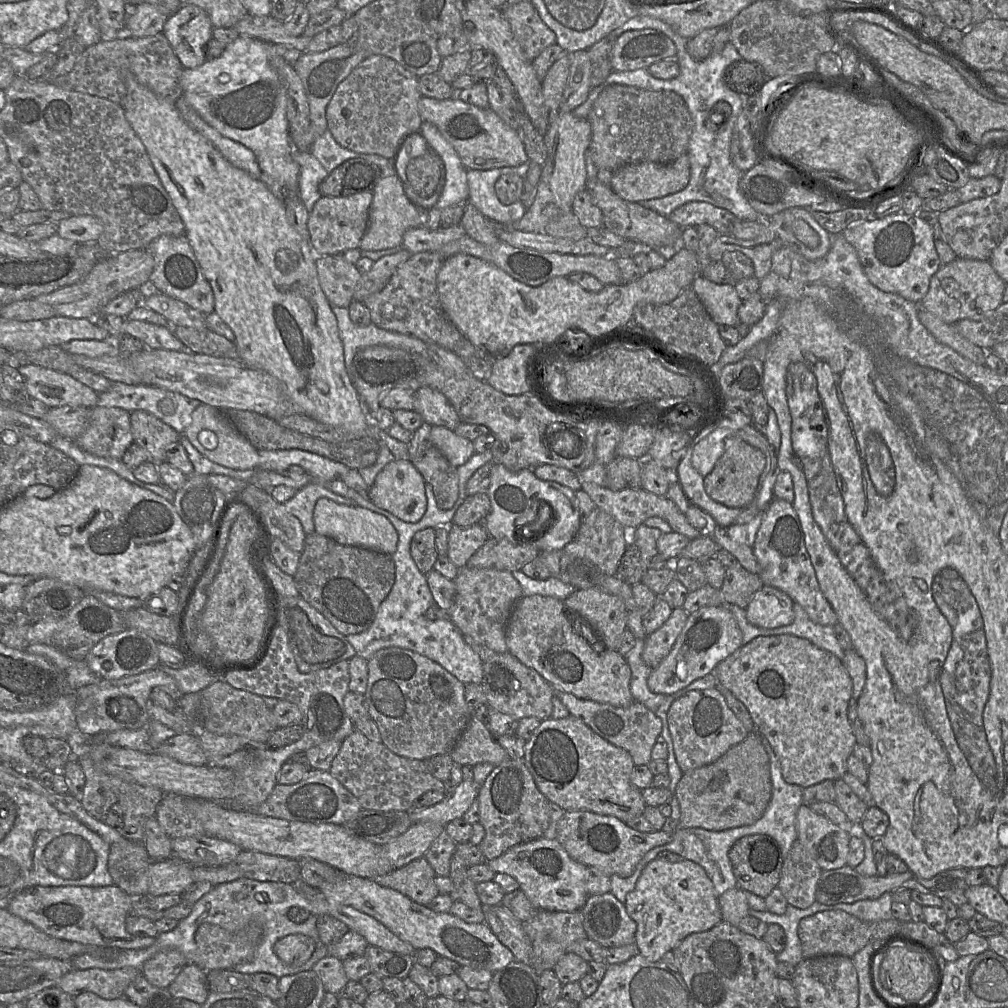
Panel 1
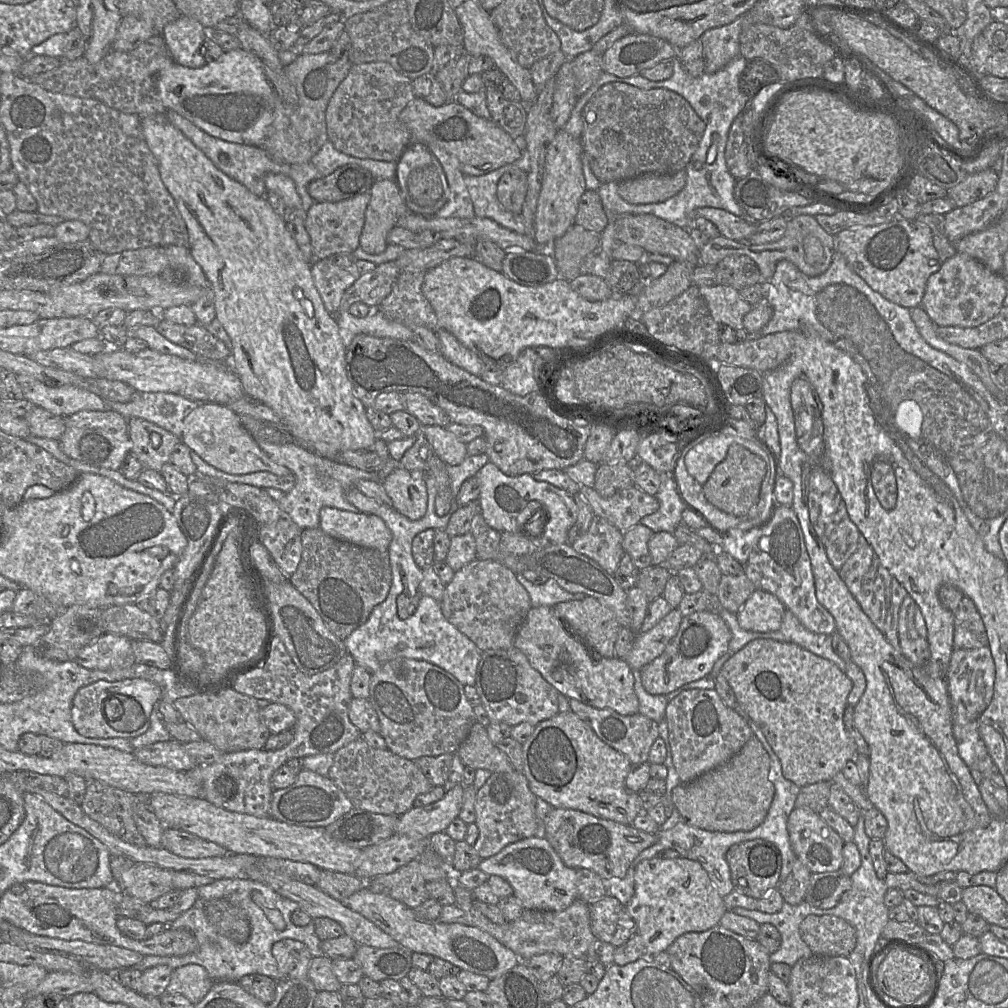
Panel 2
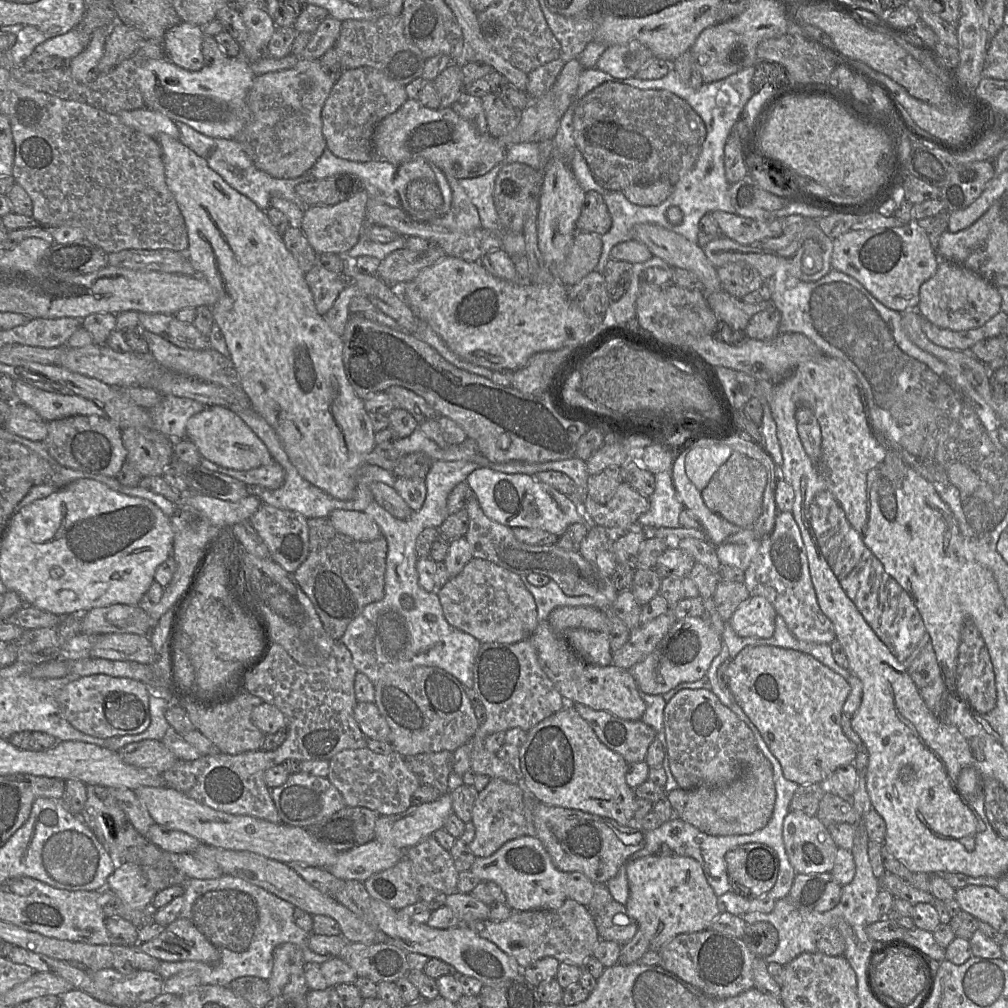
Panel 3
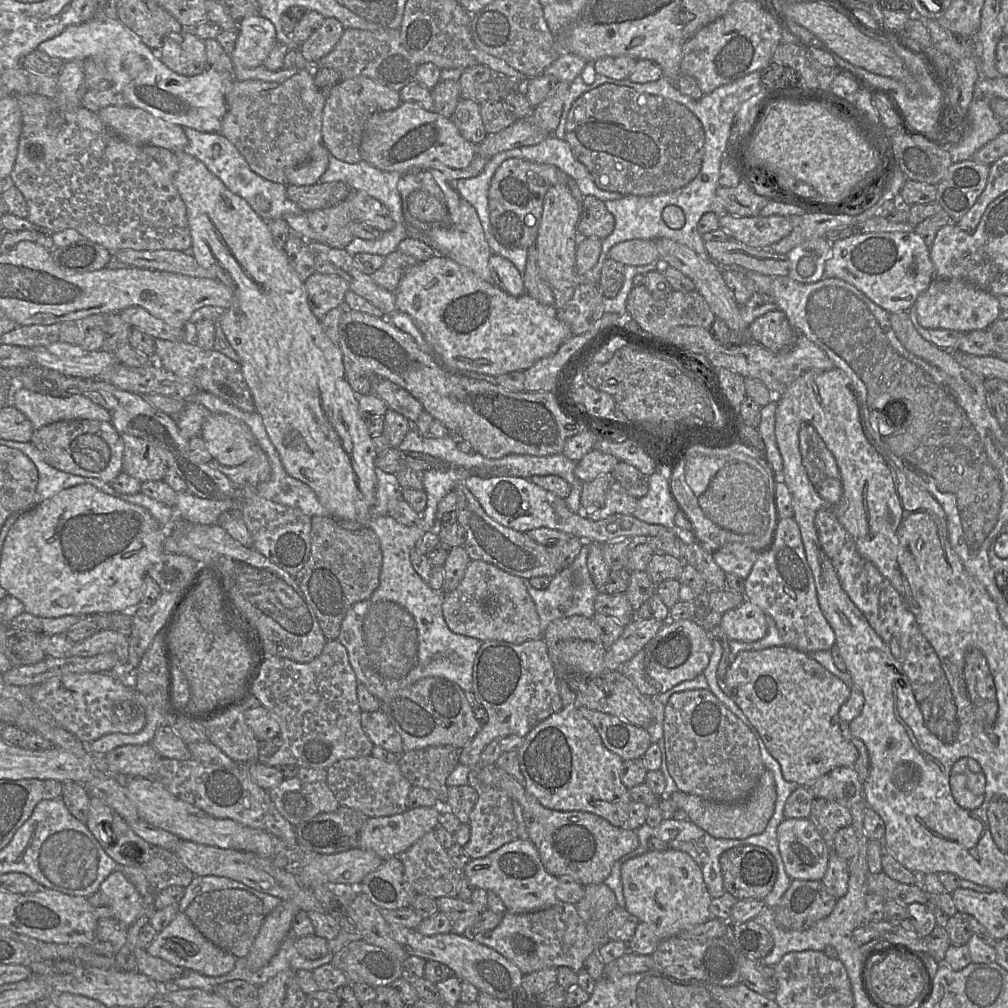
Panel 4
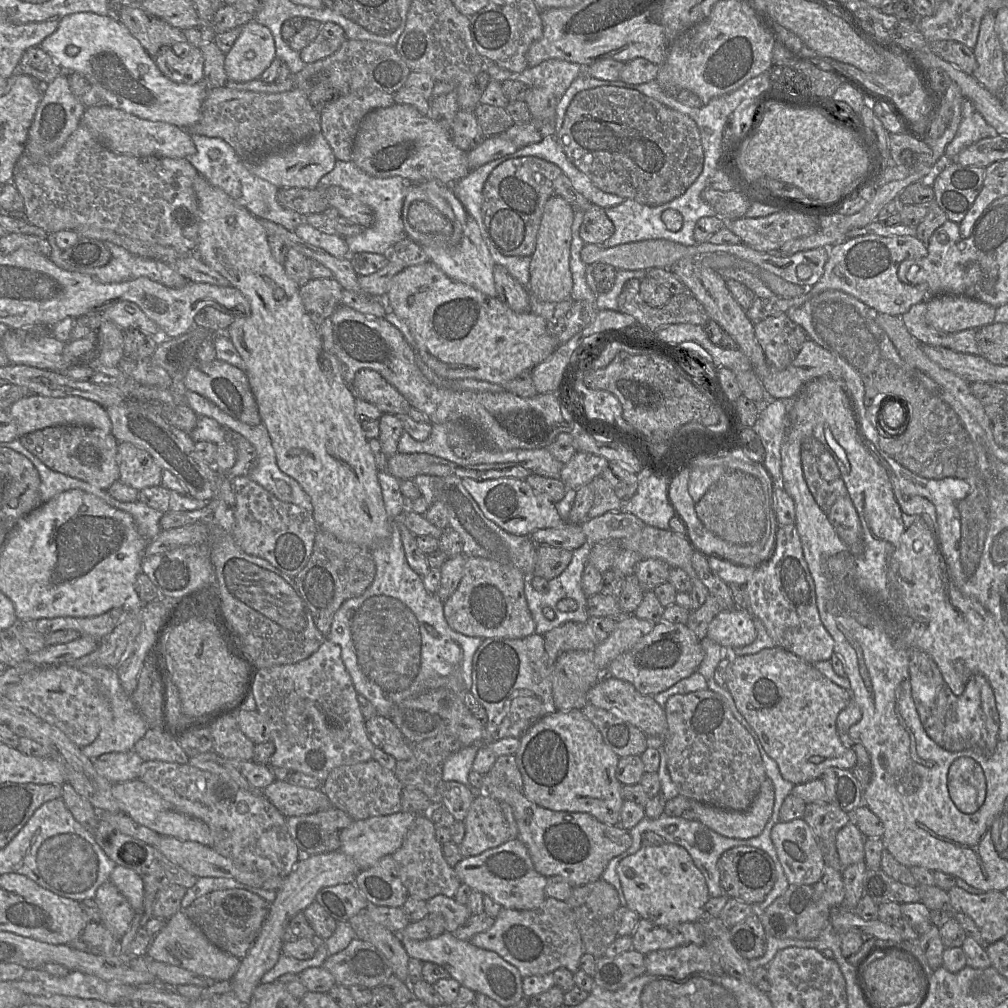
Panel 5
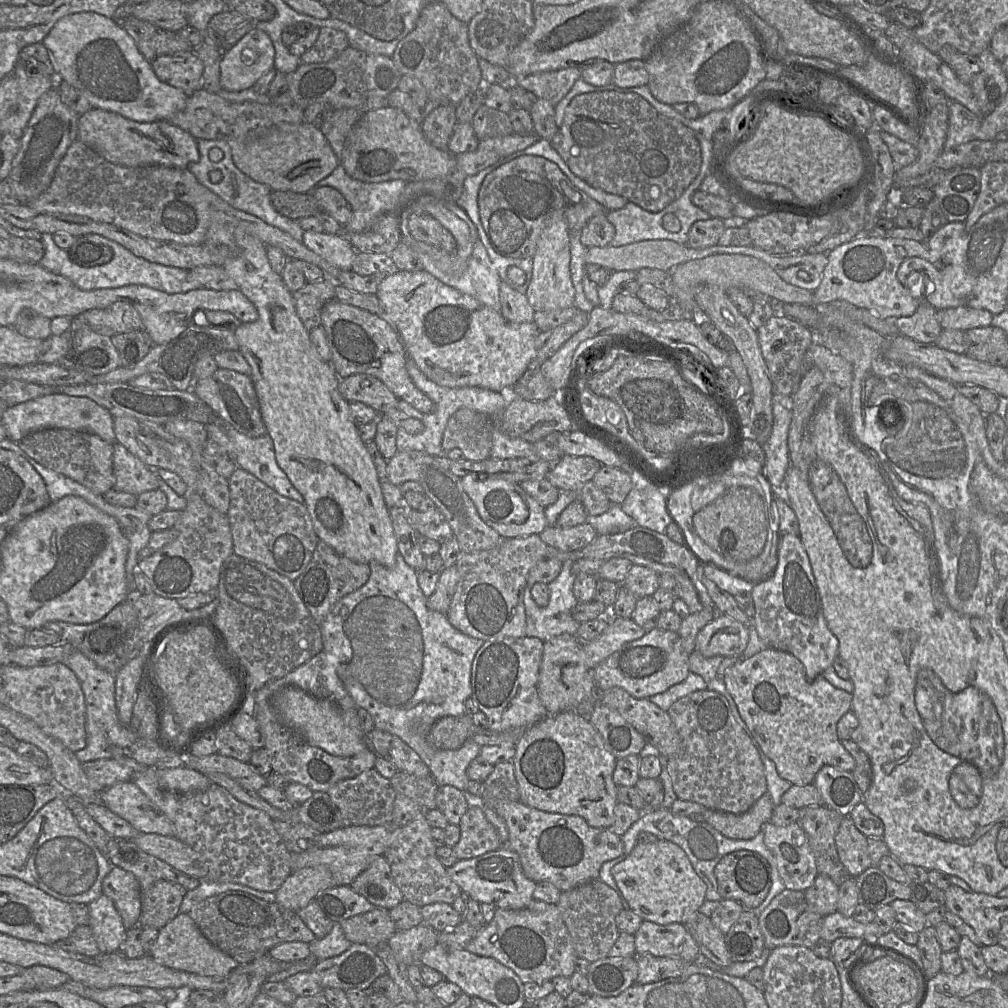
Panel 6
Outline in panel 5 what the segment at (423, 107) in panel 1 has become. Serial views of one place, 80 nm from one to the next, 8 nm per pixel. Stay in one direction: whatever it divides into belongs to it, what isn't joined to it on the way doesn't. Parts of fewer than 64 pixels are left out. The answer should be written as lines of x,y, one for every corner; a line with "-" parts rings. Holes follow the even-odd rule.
393,104
370,111
360,122
351,161
367,174
388,178
401,176
408,183
437,181
452,186
470,173
467,153
452,141
447,130
415,107

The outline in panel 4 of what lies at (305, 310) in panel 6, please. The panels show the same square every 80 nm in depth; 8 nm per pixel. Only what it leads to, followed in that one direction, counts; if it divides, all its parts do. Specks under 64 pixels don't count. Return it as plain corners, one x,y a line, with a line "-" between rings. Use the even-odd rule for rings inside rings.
314,272
304,282
307,302
314,316
321,320
330,310
341,306
349,290
347,281
339,275

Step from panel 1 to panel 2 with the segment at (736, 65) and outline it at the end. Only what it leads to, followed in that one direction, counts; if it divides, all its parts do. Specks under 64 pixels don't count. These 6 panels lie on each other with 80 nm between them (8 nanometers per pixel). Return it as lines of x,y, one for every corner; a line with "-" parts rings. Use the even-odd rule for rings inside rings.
754,58
747,62
740,74
739,89
752,99
763,87
779,80
777,71
768,61

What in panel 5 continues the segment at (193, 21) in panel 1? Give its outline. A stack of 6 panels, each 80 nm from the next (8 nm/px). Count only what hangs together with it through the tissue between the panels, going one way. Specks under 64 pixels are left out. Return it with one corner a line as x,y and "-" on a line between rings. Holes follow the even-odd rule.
165,46
154,62
159,71
173,82
192,85
203,79
204,57
200,47
190,46
186,56
178,56
172,46

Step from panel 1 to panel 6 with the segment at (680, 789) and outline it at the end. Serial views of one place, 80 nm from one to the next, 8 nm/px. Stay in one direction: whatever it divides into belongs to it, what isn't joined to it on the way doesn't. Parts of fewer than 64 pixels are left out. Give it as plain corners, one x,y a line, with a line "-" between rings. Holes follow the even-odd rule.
769,792
762,795
745,813
734,814
707,809
704,821
730,839
752,839
770,822
774,810

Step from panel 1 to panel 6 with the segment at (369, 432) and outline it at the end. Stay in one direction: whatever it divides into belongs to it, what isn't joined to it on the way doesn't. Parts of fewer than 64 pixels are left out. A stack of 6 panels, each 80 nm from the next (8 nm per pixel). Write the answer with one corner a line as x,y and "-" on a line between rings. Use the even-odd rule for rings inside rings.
219,223
211,224
203,243
228,248
229,256
222,267
258,311
257,320
241,323
234,335
238,350
251,368
250,377
262,420
273,441
276,462
303,496
317,537
354,562
369,564
375,561
387,568
394,567
398,546
392,521
372,458
360,438
358,427
351,420
350,402
339,392
340,378
331,363
323,361
313,347
309,331
296,313
292,292
287,289
282,276
272,270
267,246
240,228

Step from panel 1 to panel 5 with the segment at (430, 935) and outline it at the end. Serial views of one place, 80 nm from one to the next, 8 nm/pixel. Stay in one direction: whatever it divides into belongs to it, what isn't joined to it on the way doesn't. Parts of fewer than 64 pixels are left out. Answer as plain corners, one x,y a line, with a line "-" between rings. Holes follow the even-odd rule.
448,932
428,940
400,939
409,958
442,966
461,986
484,994
504,1007
514,1006
524,997
520,972
494,951
481,949
470,941
459,940

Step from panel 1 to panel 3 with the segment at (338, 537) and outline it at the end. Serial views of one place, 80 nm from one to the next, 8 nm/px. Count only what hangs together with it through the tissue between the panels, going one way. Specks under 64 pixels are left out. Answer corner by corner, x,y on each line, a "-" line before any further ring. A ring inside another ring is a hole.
337,509
328,519
339,533
357,541
373,541
382,536
377,523
365,512

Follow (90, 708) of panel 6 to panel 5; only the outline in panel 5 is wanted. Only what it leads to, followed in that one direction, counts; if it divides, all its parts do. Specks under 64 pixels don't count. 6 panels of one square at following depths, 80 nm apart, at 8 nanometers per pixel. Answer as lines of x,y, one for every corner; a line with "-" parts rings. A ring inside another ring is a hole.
86,666
79,670
88,674
97,681
103,694
110,703
113,715
112,720
100,729
97,738
91,744
85,747
80,747
82,753
86,757
95,760
106,753
127,752
132,750
135,743
149,730
149,727
135,707
132,697
122,688
116,669
109,667

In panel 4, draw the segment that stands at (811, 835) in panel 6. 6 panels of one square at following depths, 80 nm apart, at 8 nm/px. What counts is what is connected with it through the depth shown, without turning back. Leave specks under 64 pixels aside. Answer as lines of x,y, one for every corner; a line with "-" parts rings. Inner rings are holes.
825,798
814,800
809,818
832,852
834,852
834,838
837,831
852,824
849,808
835,800

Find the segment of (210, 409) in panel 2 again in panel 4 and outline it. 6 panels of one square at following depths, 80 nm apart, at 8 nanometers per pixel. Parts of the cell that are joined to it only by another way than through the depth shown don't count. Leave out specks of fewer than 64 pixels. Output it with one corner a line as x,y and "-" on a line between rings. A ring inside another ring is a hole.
212,413
200,437
212,458
223,466
239,466
256,453
258,445
249,427
230,414

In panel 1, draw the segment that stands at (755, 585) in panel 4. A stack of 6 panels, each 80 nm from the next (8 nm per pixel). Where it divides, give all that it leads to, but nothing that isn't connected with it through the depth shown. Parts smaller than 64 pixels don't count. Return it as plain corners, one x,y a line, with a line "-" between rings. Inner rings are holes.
777,499
767,506
753,545
753,553
760,566
759,577
766,586
785,592
794,603
801,605
809,619
816,624
834,626
838,618
824,597
805,546
799,517
791,502

